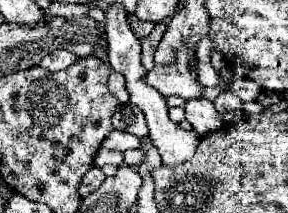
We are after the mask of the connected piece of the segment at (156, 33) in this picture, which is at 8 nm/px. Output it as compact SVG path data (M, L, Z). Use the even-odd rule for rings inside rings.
M156 23L154 31L146 39L142 39L142 65L146 69L154 67L154 51L156 51L156 47L158 47L164 31L166 31L166 25L164 23Z

